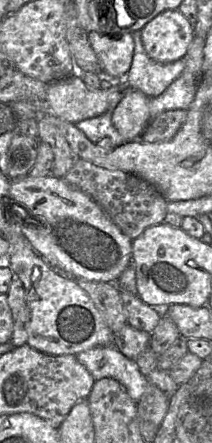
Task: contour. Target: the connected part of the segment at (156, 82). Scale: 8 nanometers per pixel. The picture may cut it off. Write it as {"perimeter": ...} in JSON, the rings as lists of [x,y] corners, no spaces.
{"perimeter":[[[134,32],[135,43],[131,67],[123,79],[123,84],[137,89],[148,98],[161,95],[176,80],[185,68],[184,59],[170,63],[160,63],[151,59],[143,46],[141,32]]]}

